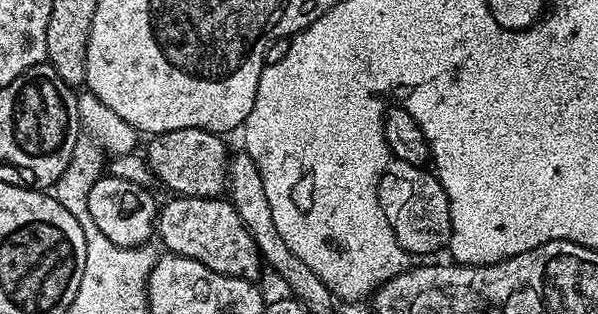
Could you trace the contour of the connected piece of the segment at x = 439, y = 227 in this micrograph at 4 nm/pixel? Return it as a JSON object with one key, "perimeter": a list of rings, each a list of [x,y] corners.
{"perimeter":[[[396,159],[388,161],[387,170],[378,182],[378,202],[393,226],[398,244],[408,255],[427,258],[430,257],[427,255],[448,245],[451,236],[449,202],[442,184],[432,171]]]}

